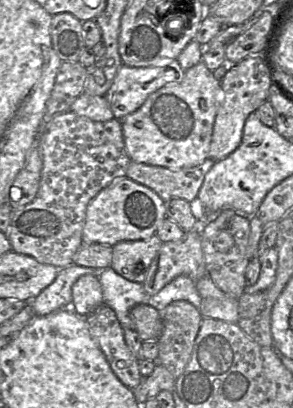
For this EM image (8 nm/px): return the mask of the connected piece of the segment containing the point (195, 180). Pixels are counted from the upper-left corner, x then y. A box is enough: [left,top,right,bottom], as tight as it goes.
[125,161,206,203]

